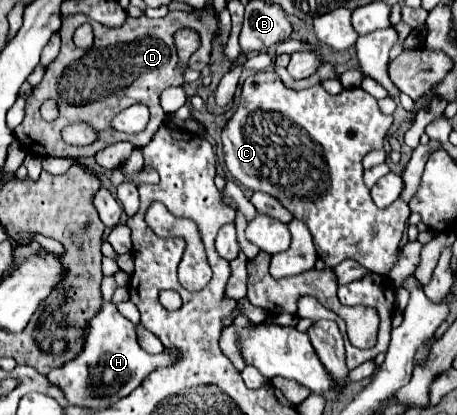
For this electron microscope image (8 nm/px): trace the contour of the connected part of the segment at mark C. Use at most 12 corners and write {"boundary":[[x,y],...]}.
{"boundary":[[250,75],[222,129],[236,183],[308,225],[326,267],[386,275],[410,209],[362,159],[392,115],[360,87]]}

